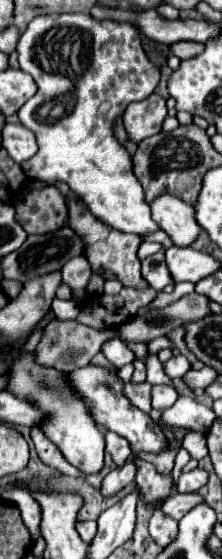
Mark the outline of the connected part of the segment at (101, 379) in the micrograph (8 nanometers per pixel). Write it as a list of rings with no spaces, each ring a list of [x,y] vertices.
[[[88,364],[86,368],[74,370],[70,372],[74,376],[74,388],[78,388],[78,392],[92,404],[94,410],[94,418],[98,420],[98,424],[102,424],[106,430],[112,430],[116,434],[120,434],[122,438],[126,438],[132,446],[134,454],[140,452],[148,452],[148,454],[162,454],[166,450],[166,436],[162,432],[162,428],[158,426],[158,422],[154,422],[146,412],[142,412],[140,408],[132,406],[132,402],[124,396],[124,382],[118,376],[118,370],[108,370],[104,366],[94,366]]]

